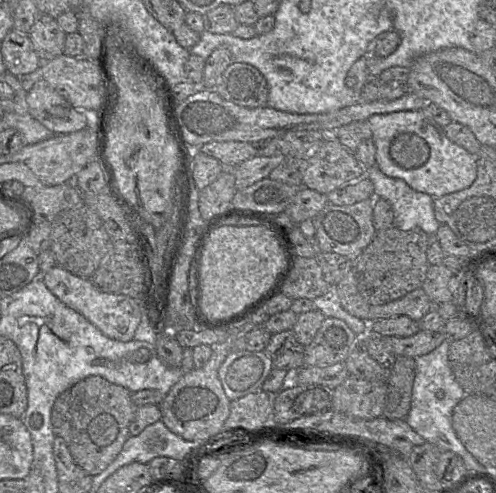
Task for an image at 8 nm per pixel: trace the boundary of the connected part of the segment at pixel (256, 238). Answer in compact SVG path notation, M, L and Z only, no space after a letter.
M221 225L206 236L197 264L197 306L206 320L242 310L272 285L285 266L284 254L271 230L259 225Z

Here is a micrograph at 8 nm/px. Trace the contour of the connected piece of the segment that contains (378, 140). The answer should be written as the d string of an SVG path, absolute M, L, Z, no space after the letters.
M422 110L375 114L367 121L376 147L375 166L384 175L403 180L433 198L464 190L475 181L477 156L452 142L443 127Z

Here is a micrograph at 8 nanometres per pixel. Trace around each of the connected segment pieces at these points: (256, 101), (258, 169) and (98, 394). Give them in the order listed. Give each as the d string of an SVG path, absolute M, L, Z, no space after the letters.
M232 62L214 90L223 99L239 106L257 108L267 105L267 81L257 68L247 63Z
M282 154L271 157L254 156L232 168L235 175L236 190L244 189L267 178L272 170L286 162Z
M89 376L70 386L55 400L51 413L53 432L64 439L75 463L89 475L103 472L130 437L129 427L138 409L131 395L128 389L100 376Z

